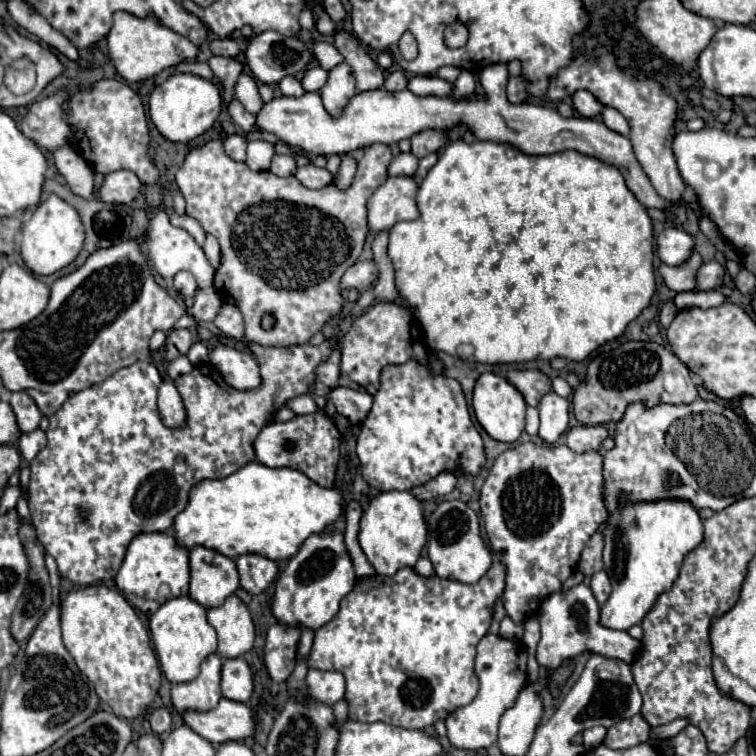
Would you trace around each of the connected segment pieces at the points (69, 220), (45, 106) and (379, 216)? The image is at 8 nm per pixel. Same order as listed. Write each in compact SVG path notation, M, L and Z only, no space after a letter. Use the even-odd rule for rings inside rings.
M52 194L48 200L38 204L36 212L22 228L20 254L22 254L24 264L34 274L46 276L46 274L54 274L54 272L62 270L64 266L68 266L70 262L74 262L78 252L82 250L82 244L84 244L84 230L82 230L78 212L70 204L60 200L56 194Z
M56 94L34 102L20 120L20 130L24 136L50 152L68 144L72 128L62 120L62 102L66 102L66 98L68 94Z
M390 176L368 202L368 226L374 232L390 230L400 220L420 216L416 204L418 184L410 176Z

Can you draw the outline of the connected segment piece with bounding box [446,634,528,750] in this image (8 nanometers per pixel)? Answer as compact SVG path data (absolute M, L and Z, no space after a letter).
M486 634L478 642L478 654L476 654L476 676L480 682L478 696L468 706L454 710L454 714L446 718L448 740L454 748L482 750L482 748L490 748L496 742L500 716L508 706L514 704L518 690L526 684L526 662L528 662L528 652L516 640L508 640L496 634Z

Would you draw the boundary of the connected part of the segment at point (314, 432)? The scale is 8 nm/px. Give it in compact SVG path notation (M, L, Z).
M320 408L314 414L294 416L288 422L270 422L266 424L258 438L254 440L256 460L270 468L294 468L304 472L310 480L320 486L334 486L336 466L340 460L340 432L332 418Z

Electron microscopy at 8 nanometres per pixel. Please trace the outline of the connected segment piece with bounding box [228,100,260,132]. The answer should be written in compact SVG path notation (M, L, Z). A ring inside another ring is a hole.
M234 100L234 102L230 104L228 114L230 114L230 118L234 120L234 124L236 124L240 130L244 130L244 132L260 132L260 128L256 126L256 116L250 114L250 112L246 112L244 106L242 106L238 100Z

